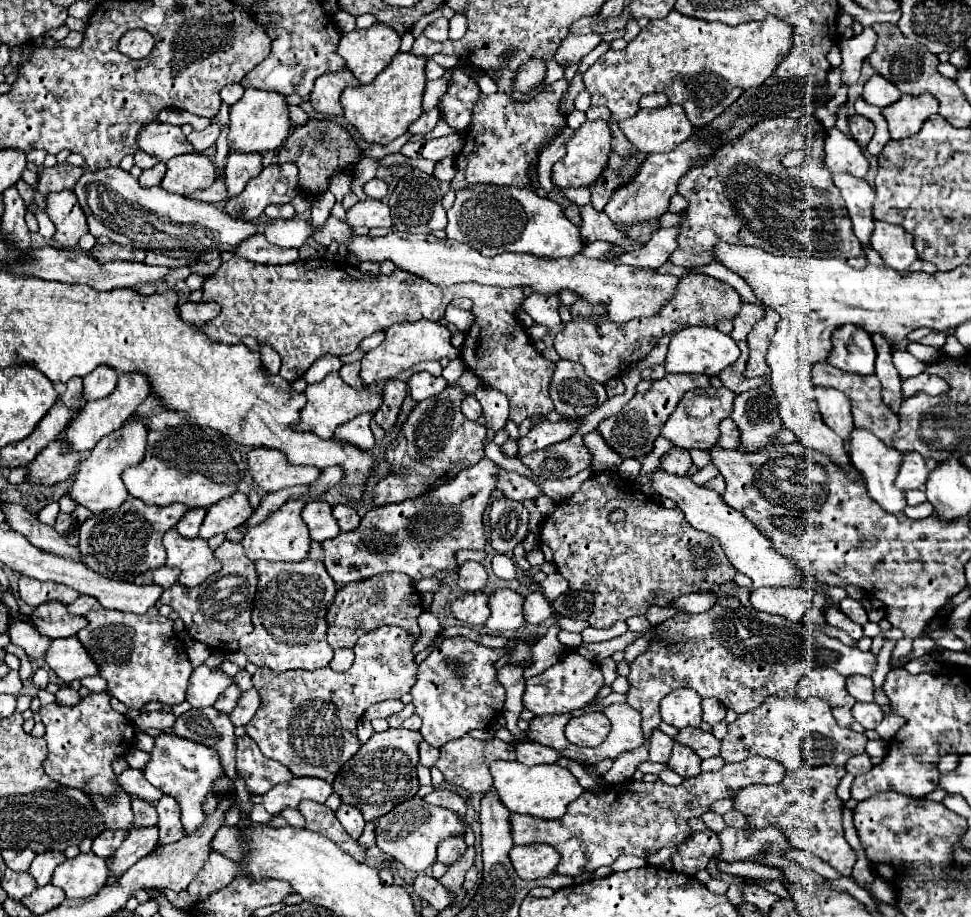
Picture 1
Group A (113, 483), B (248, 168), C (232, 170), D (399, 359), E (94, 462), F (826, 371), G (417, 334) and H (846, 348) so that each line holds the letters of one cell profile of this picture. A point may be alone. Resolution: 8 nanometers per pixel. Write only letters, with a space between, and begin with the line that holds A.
A E
B C
D G
F
H

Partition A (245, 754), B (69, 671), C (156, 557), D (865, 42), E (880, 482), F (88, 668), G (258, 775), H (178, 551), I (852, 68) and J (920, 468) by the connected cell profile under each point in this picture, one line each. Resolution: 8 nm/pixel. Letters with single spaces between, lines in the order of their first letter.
A G
B F
C
D I
E
H
J

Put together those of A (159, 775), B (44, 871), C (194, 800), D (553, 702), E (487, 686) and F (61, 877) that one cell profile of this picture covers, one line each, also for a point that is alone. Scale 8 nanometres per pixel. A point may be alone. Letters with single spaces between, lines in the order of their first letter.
A C
B
D
E
F

